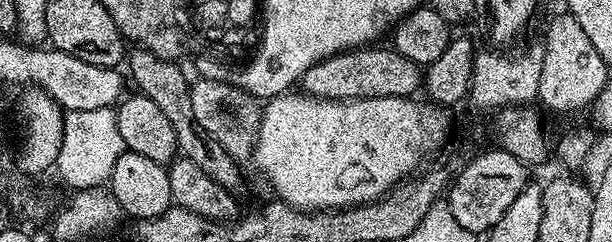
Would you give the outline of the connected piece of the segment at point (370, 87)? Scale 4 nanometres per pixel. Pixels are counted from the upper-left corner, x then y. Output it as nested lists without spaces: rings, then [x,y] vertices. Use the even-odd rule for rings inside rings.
[[[364,46],[352,48],[350,52],[338,52],[335,56],[325,58],[309,70],[305,70],[301,88],[306,95],[325,98],[326,100],[368,100],[382,96],[409,96],[424,87],[425,72],[405,54],[398,52],[394,46]]]

